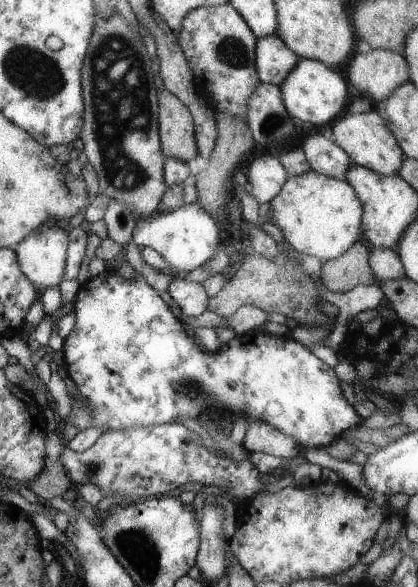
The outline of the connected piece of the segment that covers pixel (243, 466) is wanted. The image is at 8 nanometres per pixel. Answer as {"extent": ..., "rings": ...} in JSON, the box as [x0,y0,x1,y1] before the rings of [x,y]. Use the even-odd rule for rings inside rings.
{"extent":[60,423,270,504],"rings":[[[181,423],[107,431],[83,452],[75,452],[65,445],[60,461],[64,472],[77,488],[83,484],[93,484],[105,498],[114,498],[115,503],[132,504],[149,497],[176,493],[182,488],[204,486],[218,486],[241,500],[249,500],[261,492],[266,481],[270,480],[249,459],[236,461],[208,450],[200,443],[198,434]]]}

